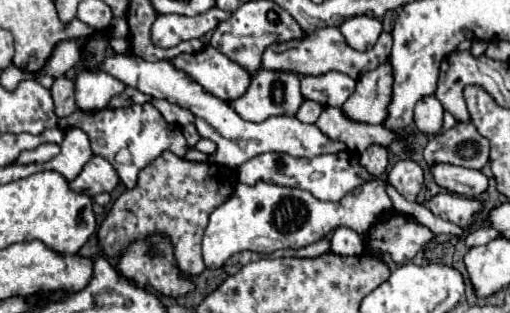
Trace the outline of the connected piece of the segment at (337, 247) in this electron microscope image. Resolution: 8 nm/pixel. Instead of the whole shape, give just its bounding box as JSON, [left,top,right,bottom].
[332,227,364,255]

